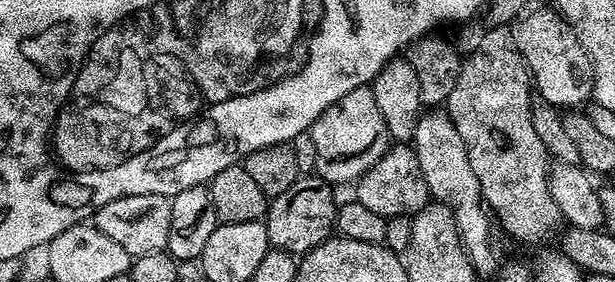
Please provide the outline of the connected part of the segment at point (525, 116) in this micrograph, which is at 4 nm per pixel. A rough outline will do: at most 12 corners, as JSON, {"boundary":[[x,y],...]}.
{"boundary":[[491,28],[445,103],[494,221],[561,226],[533,83]]}

